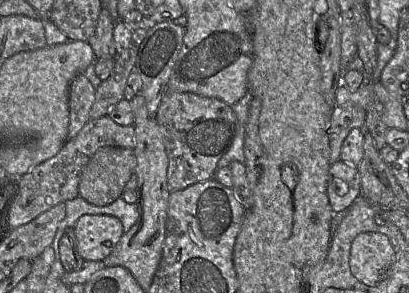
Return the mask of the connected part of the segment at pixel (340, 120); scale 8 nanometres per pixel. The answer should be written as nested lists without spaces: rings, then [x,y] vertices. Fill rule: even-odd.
[[[335,106],[328,129],[330,161],[341,160],[342,145],[354,128],[365,129],[367,112],[360,106]]]

